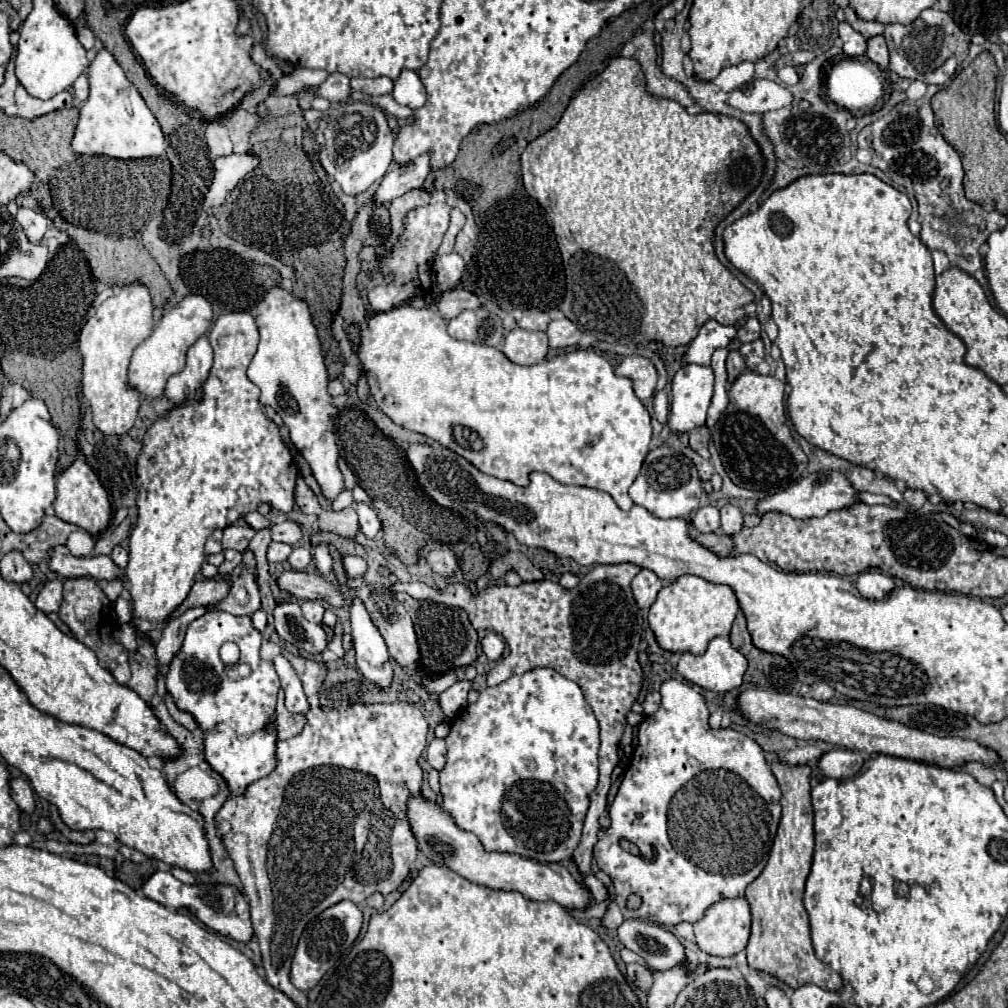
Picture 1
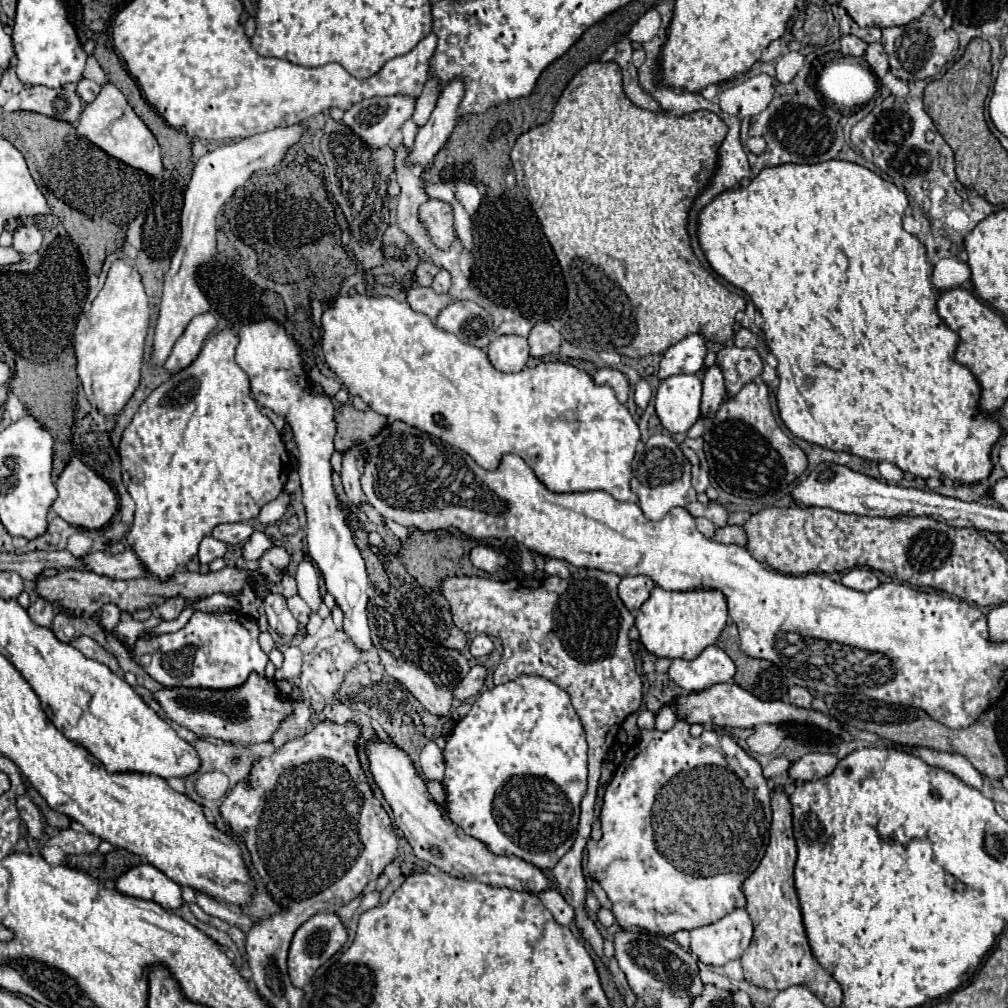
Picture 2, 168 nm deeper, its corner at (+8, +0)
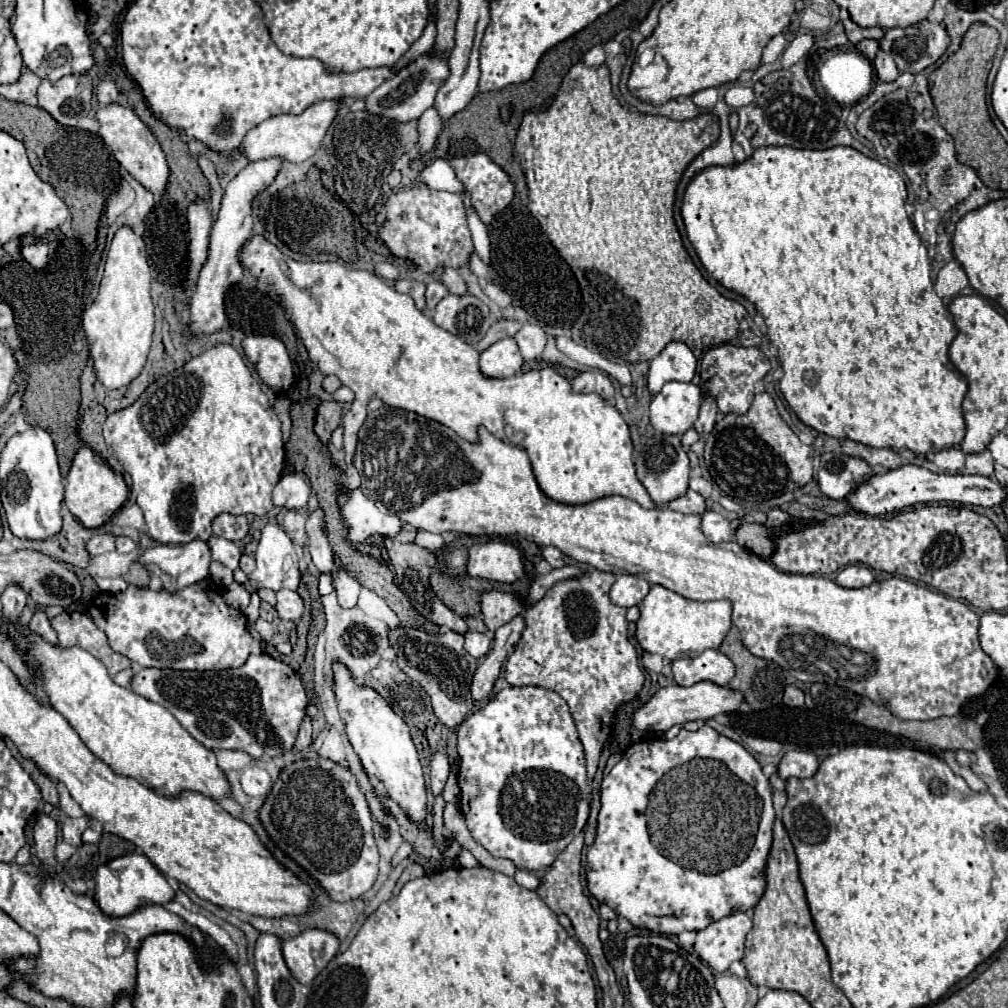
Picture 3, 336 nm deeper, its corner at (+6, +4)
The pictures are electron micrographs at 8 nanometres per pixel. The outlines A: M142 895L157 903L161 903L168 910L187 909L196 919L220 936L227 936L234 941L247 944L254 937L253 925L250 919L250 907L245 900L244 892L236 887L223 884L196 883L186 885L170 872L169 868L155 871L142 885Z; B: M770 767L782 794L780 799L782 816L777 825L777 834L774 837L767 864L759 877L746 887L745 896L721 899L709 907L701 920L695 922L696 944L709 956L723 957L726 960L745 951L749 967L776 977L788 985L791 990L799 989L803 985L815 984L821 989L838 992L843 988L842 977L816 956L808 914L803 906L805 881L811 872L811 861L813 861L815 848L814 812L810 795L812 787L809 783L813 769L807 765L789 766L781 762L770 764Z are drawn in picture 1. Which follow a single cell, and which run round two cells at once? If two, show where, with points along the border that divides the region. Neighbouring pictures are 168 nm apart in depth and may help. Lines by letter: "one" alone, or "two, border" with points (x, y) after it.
A: one
B: two, border (744, 896), (748, 902), (751, 915), (750, 933), (745, 950)

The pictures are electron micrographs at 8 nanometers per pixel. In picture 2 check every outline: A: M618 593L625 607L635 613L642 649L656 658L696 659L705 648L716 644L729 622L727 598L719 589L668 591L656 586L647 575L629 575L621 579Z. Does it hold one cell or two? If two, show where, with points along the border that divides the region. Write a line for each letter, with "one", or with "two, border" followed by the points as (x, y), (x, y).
A: two, border (656, 586), (646, 599), (634, 612)

